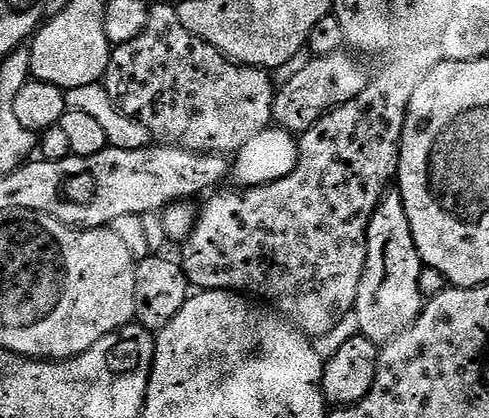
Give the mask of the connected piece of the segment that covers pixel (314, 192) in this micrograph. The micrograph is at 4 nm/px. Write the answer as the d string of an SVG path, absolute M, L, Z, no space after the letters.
M438 43L409 47L398 53L396 59L389 60L376 75L374 72L368 78L365 89L361 89L353 101L333 108L298 136L299 163L293 173L255 187L216 190L210 196L212 199L198 208L195 227L181 243L183 272L192 288L233 291L266 301L312 341L329 333L341 317L354 312L357 289L361 289L361 277L365 273L369 221L380 199L388 194L390 187L387 186L390 183L392 186L399 173L399 146L407 106L413 101L421 77L444 62Z

